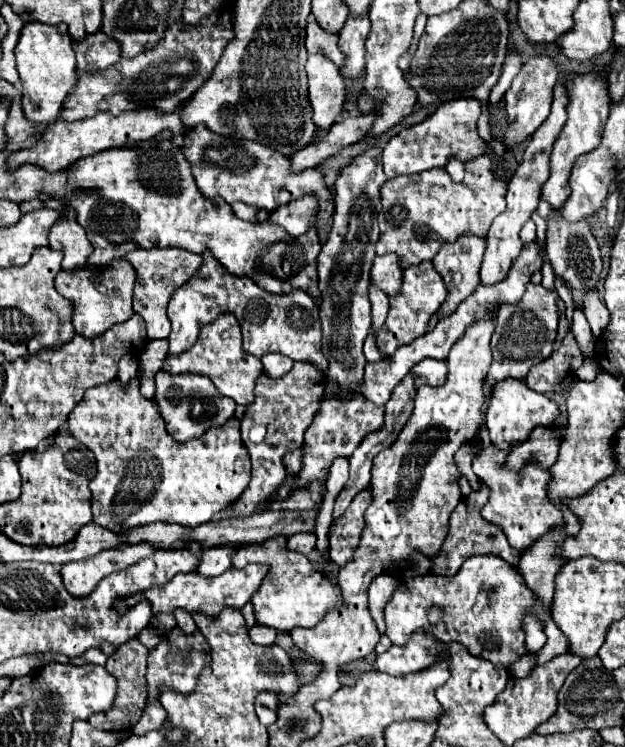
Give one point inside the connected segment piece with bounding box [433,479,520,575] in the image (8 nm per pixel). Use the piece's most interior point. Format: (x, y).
(469, 534)

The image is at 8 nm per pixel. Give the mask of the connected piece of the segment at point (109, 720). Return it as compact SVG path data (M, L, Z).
M135 637L129 639L127 643L123 643L123 647L119 647L113 655L107 657L107 671L117 679L117 699L111 711L107 713L97 713L89 717L89 723L95 729L103 729L103 731L131 731L131 727L135 727L135 723L141 719L143 715L143 707L147 705L147 681L145 681L145 671L147 671L147 655L149 649Z

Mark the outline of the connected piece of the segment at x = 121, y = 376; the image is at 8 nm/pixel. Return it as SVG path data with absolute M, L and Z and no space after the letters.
M123 355L123 359L119 361L119 371L117 371L117 381L119 383L131 383L131 379L137 377L137 361L133 355Z

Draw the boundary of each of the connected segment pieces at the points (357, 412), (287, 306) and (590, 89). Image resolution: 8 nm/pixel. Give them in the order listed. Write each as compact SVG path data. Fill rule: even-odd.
M339 395L339 399L323 399L321 409L317 411L311 427L305 435L305 455L303 455L303 469L299 471L297 485L307 485L313 479L325 479L329 473L329 465L335 457L345 455L349 457L361 439L379 429L383 425L383 407L375 407L375 403L363 399L363 395Z
M205 251L203 265L199 271L171 295L169 301L169 321L173 329L167 337L169 351L167 357L187 351L198 338L200 328L217 319L223 311L233 313L243 331L243 349L251 355L263 357L265 353L283 353L289 355L293 361L311 361L315 367L325 373L327 359L321 353L321 327L319 327L319 307L311 299L311 295L303 293L303 289L295 289L287 295L269 293L257 287L249 277L237 277L227 273L217 259ZM191 285L193 289L193 303L191 303ZM199 287L199 289L197 289Z
M587 73L581 75L577 79L573 79L569 83L569 105L567 105L567 123L563 127L563 131L559 133L555 145L553 145L553 153L551 153L551 175L549 179L543 183L541 187L541 197L553 207L559 209L563 207L563 203L567 201L571 189L569 189L569 175L571 175L571 167L575 163L575 159L583 153L593 151L599 145L607 115L609 115L609 97L607 97L607 83L603 79L599 79L595 73Z

